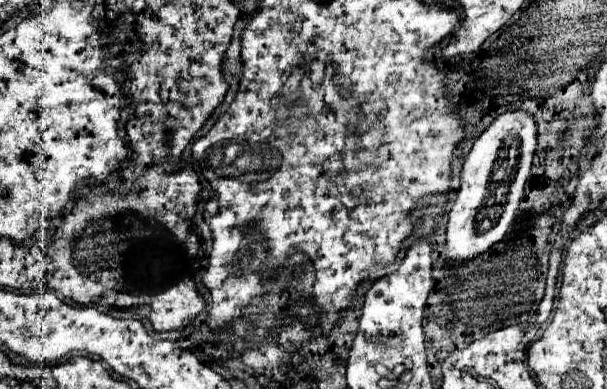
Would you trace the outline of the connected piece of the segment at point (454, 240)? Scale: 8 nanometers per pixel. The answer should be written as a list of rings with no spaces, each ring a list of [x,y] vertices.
[[[503,112],[475,140],[461,170],[461,188],[447,222],[447,260],[465,262],[489,250],[505,238],[523,200],[523,186],[529,178],[537,146],[535,120],[527,112]]]

